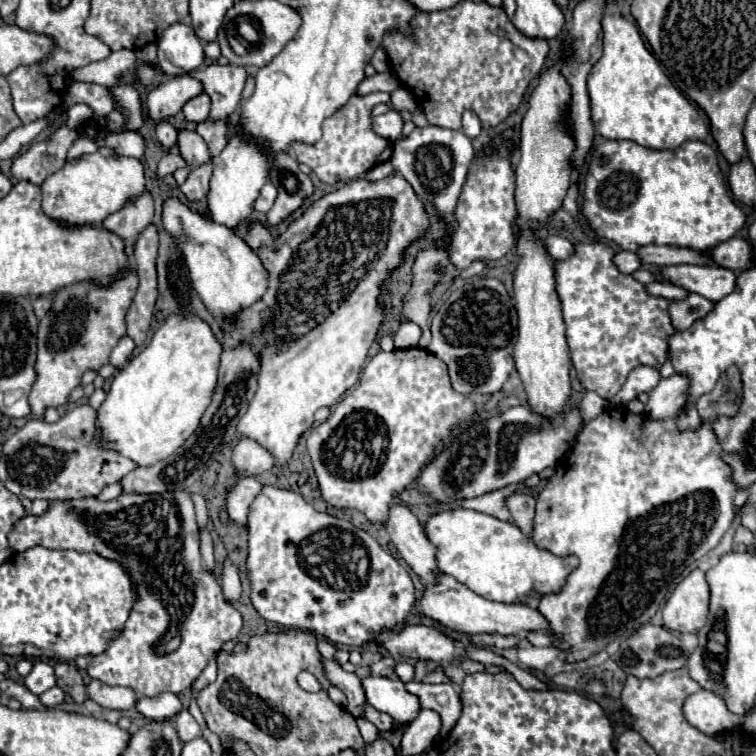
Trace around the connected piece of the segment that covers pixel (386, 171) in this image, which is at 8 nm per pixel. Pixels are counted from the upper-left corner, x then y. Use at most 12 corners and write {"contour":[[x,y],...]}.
{"contour":[[390,161],[372,167],[364,177],[376,183],[394,175]]}

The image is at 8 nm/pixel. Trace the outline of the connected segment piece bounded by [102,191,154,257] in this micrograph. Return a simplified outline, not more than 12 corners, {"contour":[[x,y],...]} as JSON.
{"contour":[[150,193],[102,221],[132,257],[136,239],[154,217]]}

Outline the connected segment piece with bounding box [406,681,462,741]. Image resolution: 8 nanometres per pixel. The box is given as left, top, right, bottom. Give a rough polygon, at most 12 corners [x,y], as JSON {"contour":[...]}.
{"contour":[[410,681],[406,691],[422,709],[440,713],[447,737],[462,711],[452,683],[426,685]]}

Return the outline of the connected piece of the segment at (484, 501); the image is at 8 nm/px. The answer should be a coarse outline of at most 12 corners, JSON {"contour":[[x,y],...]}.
{"contour":[[516,485],[464,499],[460,505],[478,513],[512,521],[506,499]]}

